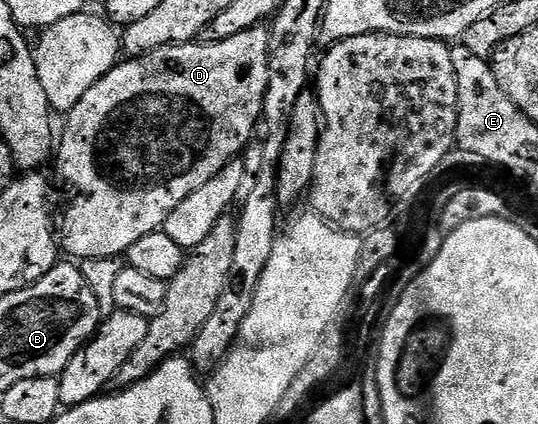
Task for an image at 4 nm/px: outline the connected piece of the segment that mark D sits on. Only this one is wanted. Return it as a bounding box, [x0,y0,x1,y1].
[54,25,270,261]

